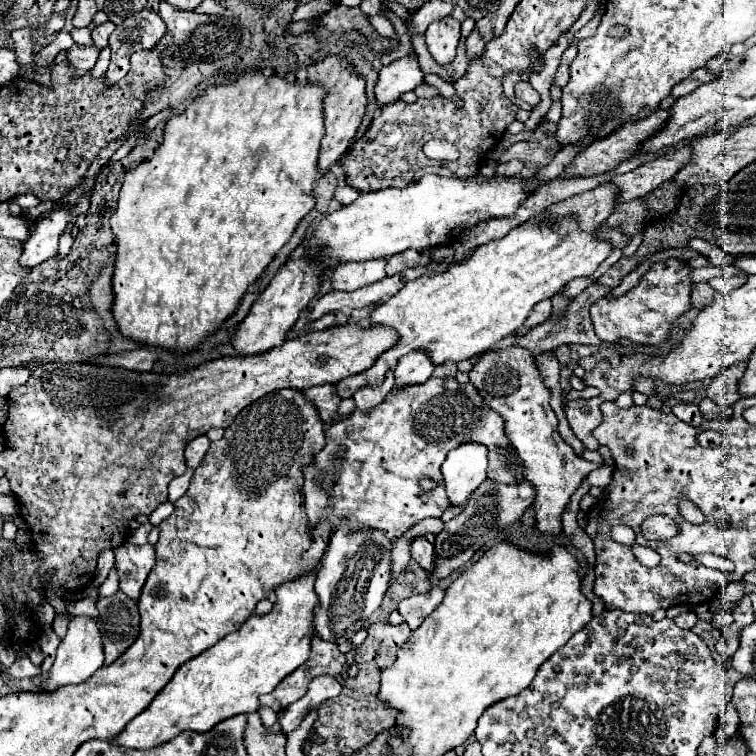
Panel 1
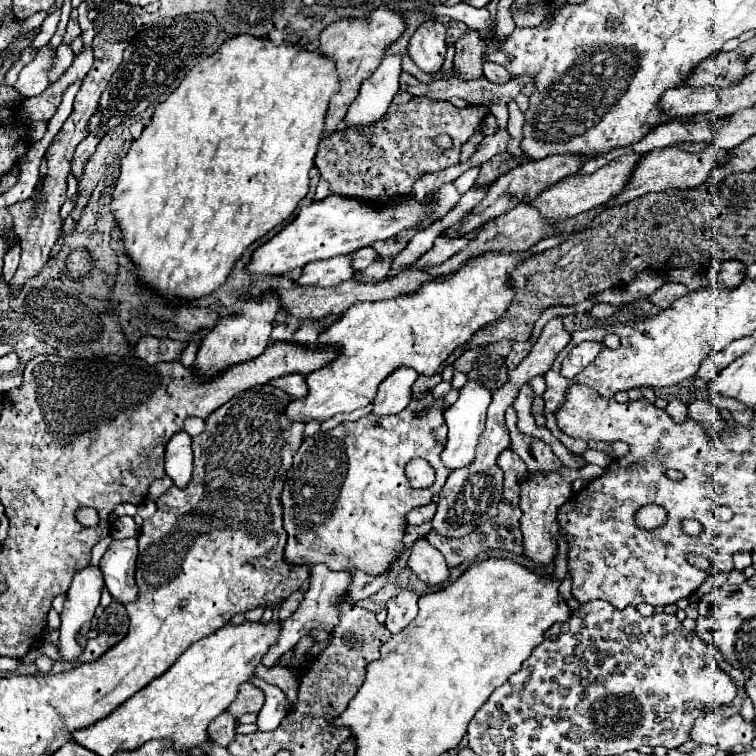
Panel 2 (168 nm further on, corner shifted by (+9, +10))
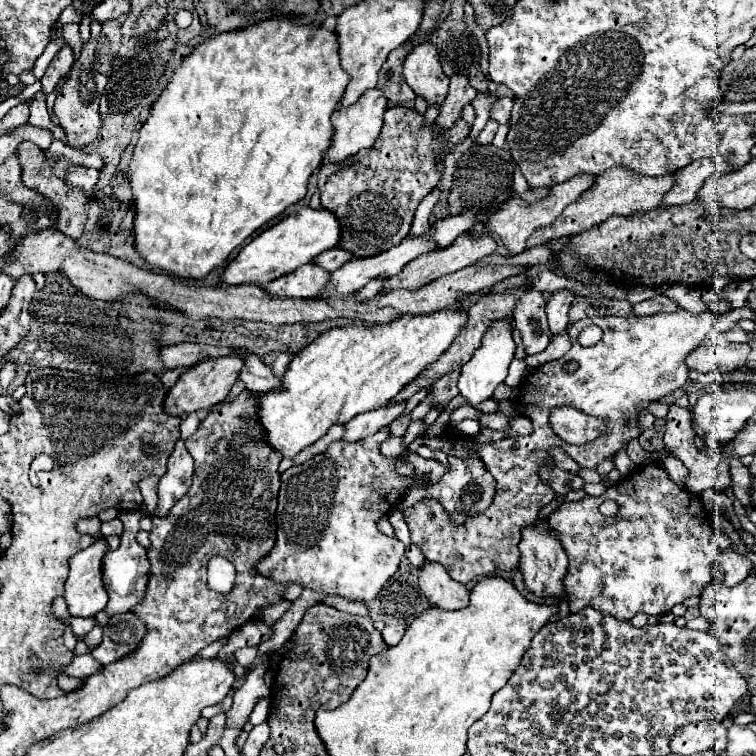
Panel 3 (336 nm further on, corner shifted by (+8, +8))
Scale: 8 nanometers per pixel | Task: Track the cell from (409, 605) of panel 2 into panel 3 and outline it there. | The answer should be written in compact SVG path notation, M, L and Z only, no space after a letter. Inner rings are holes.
M386 625L385 628L381 630L381 636L383 636L385 644L387 644L387 646L395 646L395 644L399 644L399 640L403 638L406 628L406 626Z

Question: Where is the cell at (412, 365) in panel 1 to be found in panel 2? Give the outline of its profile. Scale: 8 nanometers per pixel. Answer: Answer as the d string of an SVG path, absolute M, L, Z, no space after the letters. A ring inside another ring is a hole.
M408 366L396 368L384 382L380 382L374 398L374 414L398 414L402 412L412 396L412 384L416 382L416 370Z

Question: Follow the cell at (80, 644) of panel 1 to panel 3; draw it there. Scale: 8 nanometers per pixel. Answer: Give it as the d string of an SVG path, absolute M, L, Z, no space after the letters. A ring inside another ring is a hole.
M101 536L89 548L77 552L69 560L69 578L65 582L65 600L71 616L95 616L107 604L107 590L103 584L103 556L107 540Z

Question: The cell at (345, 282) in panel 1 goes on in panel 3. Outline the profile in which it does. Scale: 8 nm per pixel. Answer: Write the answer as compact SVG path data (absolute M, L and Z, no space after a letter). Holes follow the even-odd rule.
M305 264L297 268L295 272L281 276L273 280L273 284L265 286L265 292L269 292L275 298L313 298L321 292L325 286L325 280L329 280L329 274L323 272L323 268L317 268L315 264Z

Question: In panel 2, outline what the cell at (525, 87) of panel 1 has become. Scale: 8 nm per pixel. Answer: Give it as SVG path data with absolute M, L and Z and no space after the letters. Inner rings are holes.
M484 62L483 76L488 78L490 82L494 82L494 84L504 84L504 82L512 80L512 74L508 74L508 70L504 66L494 64L494 62Z

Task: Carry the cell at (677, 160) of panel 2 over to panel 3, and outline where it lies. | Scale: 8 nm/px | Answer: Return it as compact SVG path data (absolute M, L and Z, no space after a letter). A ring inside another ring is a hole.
M613 168L609 172L603 172L601 176L595 178L595 182L593 182L593 186L589 190L585 190L575 202L569 204L569 208L565 208L561 212L561 216L553 224L535 230L527 238L527 246L525 248L529 250L533 246L547 244L547 242L557 240L557 238L571 238L575 234L591 230L593 226L603 224L611 216L633 216L637 212L653 210L653 208L659 206L661 196L671 188L671 184L673 184L673 174L669 174L669 176L657 176L657 178L647 178L647 176L629 172L627 168L625 170L623 168Z

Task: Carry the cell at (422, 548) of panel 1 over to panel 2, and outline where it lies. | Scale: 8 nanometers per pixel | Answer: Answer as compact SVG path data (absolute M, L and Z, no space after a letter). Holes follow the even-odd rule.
M422 536L410 548L408 566L430 588L440 588L448 580L448 566L444 556L436 548L432 548L432 544L428 544L428 540Z

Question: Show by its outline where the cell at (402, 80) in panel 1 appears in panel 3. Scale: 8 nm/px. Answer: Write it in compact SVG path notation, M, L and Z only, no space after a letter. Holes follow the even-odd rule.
M377 88L363 92L363 96L355 104L351 104L347 108L337 108L331 116L331 122L335 126L335 136L333 136L331 148L327 150L325 158L329 162L345 162L345 160L351 160L359 150L369 148L381 132L385 110L387 110L387 100L381 92L377 92Z

